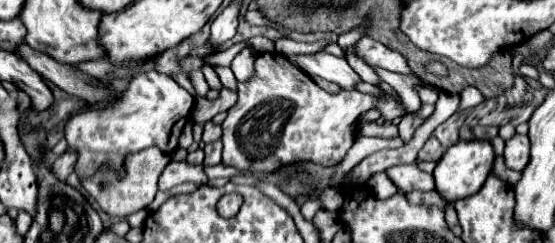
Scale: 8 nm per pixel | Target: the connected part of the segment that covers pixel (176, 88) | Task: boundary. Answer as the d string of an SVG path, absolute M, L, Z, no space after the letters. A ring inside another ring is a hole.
M158 71L138 73L124 91L122 101L106 109L86 111L68 119L64 129L68 147L80 153L74 171L78 173L78 177L88 177L100 165L122 169L124 157L128 153L152 145L160 147L164 153L172 153L178 147L178 137L190 119L192 107L194 97L184 91L172 77Z

